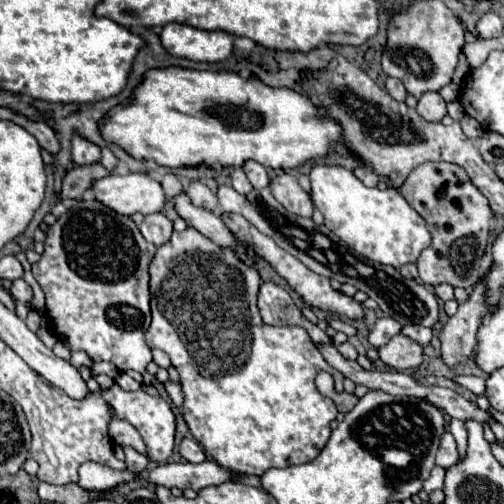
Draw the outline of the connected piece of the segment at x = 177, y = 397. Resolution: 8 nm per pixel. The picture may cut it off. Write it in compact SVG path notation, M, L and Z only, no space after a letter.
M166 381L164 385L166 385L166 391L168 391L168 395L170 395L170 399L172 399L172 403L174 403L176 407L180 407L180 405L182 405L182 401L184 401L184 397L182 397L182 389L180 389L180 385L178 385L178 383L174 383L174 381Z

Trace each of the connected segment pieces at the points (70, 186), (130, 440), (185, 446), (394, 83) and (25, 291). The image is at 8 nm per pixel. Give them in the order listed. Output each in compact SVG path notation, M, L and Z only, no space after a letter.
M100 163L86 165L86 167L72 167L62 179L62 191L58 197L60 199L80 199L82 193L92 187L92 183L100 181L106 175L108 171Z
M114 419L114 421L110 423L108 431L110 431L110 437L114 439L114 443L118 443L118 445L122 445L122 447L128 445L128 447L132 447L134 451L140 451L142 455L146 455L146 445L144 445L140 433L138 433L130 423Z
M182 439L180 455L190 463L202 463L206 459L202 445L198 441L194 441L194 439Z
M392 77L386 81L386 91L388 91L396 101L404 101L406 95L408 95L406 89L404 89L404 85L400 83L400 79L392 79Z
M16 279L14 281L14 285L10 289L10 295L16 301L20 301L24 307L28 307L30 311L34 311L34 307L32 307L32 289L30 289L30 285L24 279Z

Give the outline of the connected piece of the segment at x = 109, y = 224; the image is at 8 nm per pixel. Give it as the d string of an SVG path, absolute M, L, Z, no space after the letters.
M78 201L62 217L58 217L52 227L48 227L44 247L42 259L32 265L32 273L46 295L46 307L54 325L54 333L72 351L86 351L92 361L110 361L120 371L134 369L144 375L146 365L152 361L144 333L152 319L148 267L154 259L156 247L142 237L130 217L120 215L100 203L90 205L86 201Z

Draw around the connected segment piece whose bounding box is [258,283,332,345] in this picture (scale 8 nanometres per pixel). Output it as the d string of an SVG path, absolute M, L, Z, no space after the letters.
M262 283L258 293L258 309L262 315L262 321L266 325L298 325L304 327L310 335L310 339L320 345L326 341L332 341L322 329L318 329L312 321L308 321L302 311L296 307L292 297L274 283Z

